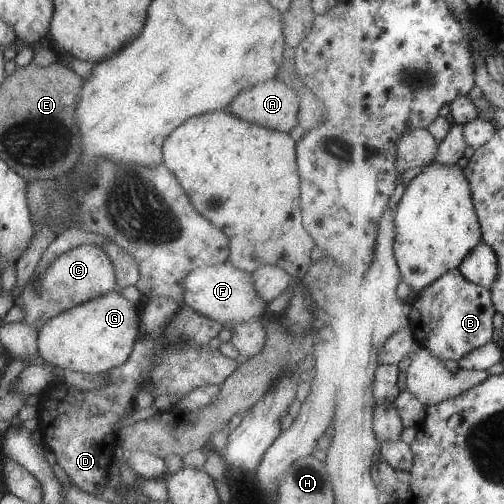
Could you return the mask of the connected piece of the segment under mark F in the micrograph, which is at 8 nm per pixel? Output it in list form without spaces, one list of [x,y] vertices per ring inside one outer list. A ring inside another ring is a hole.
[[[228,261],[193,268],[193,271],[181,280],[181,288],[183,288],[183,296],[181,296],[183,305],[221,325],[259,320],[267,314],[266,303],[261,298],[257,298],[257,292],[253,288],[251,273],[234,268]]]

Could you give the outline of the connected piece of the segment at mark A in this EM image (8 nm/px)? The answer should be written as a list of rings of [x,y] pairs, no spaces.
[[[276,77],[239,92],[237,100],[229,102],[229,106],[223,108],[223,110],[237,116],[237,118],[241,118],[241,120],[251,122],[251,124],[257,124],[273,131],[288,133],[298,125],[299,98],[297,98],[295,90],[281,83]]]

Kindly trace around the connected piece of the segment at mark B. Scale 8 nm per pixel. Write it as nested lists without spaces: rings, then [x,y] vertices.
[[[455,268],[445,276],[441,276],[441,279],[433,285],[429,284],[429,288],[425,288],[411,304],[410,326],[414,336],[417,340],[421,340],[422,347],[427,348],[432,356],[441,360],[443,364],[449,360],[460,363],[469,352],[488,344],[495,334],[494,317],[498,311],[493,301],[492,289],[468,280],[460,268]]]

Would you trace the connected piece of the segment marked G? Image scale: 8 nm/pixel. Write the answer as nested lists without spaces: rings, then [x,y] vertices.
[[[118,289],[77,304],[49,318],[39,328],[36,339],[39,361],[84,374],[105,373],[121,366],[130,357],[132,347],[141,335],[137,314],[136,306],[123,298]]]

